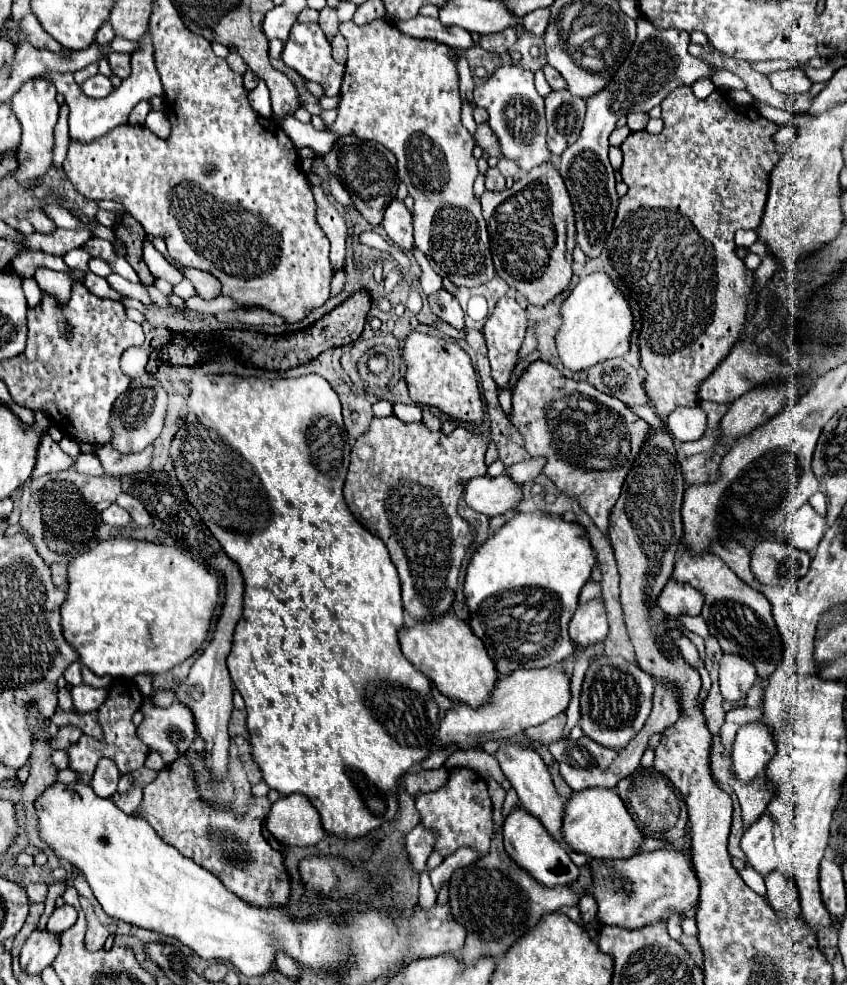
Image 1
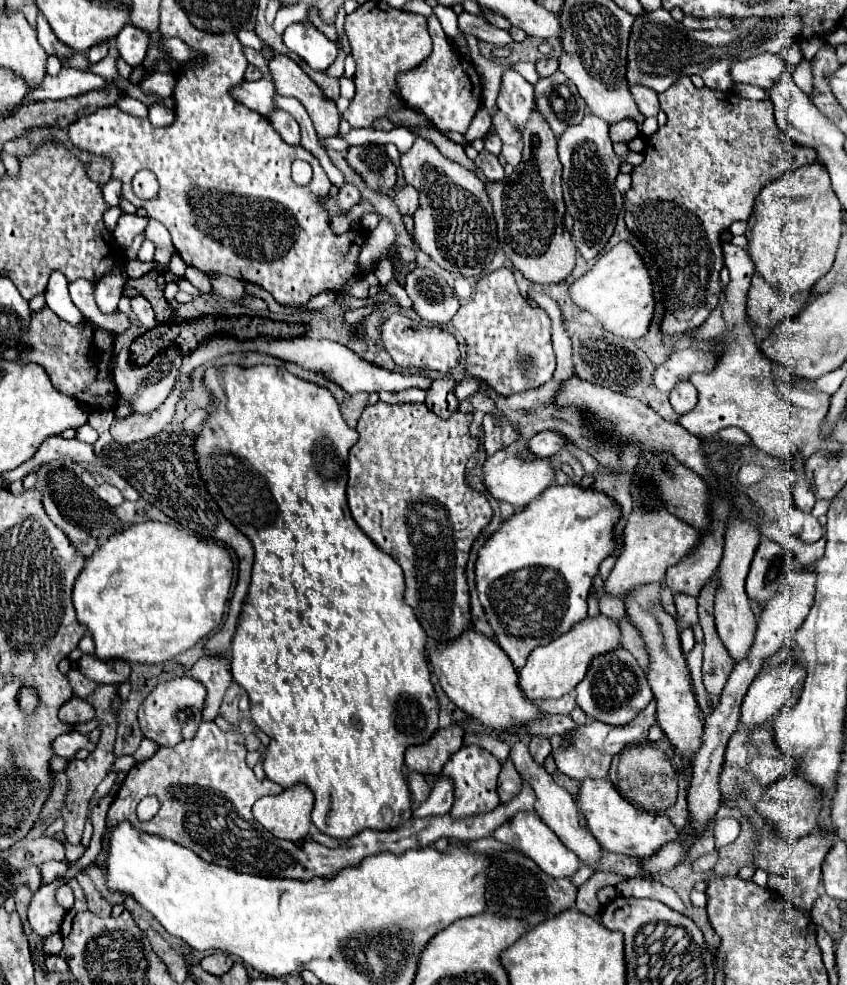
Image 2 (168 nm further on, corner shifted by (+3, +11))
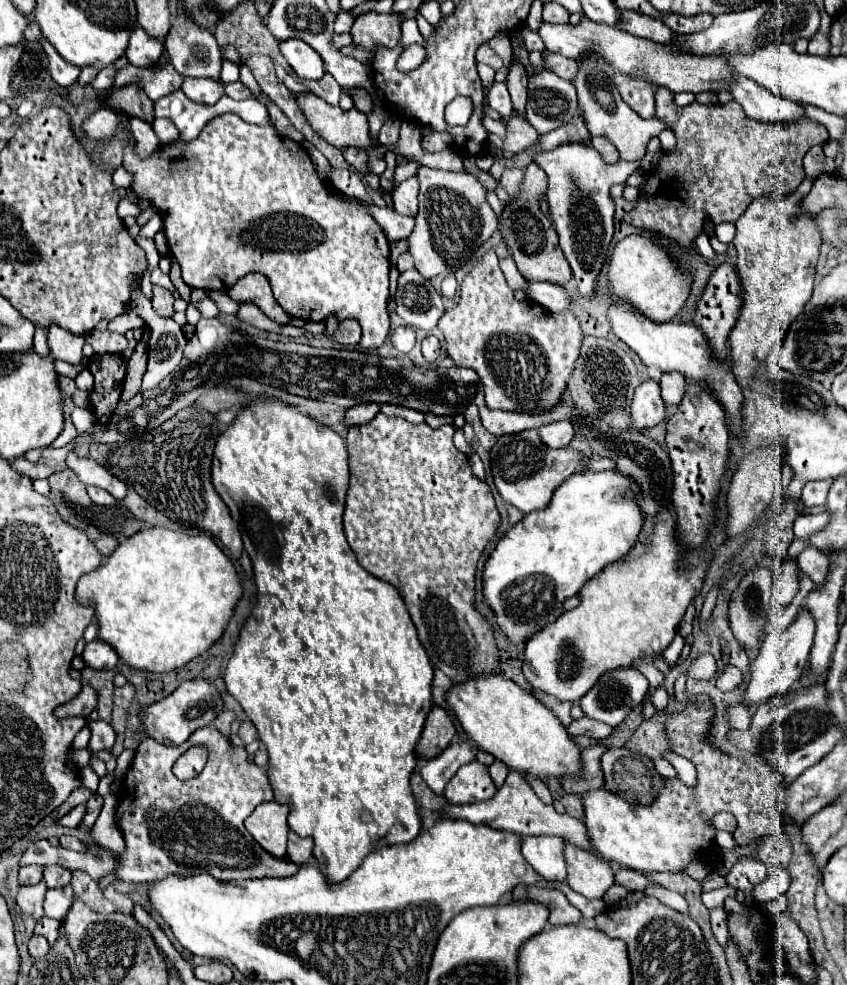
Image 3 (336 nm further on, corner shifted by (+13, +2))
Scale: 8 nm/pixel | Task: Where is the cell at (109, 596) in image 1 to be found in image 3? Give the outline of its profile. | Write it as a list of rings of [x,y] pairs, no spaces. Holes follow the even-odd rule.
[[[148,528],[126,538],[106,564],[86,574],[78,582],[76,598],[80,602],[96,602],[100,624],[98,638],[110,642],[118,656],[130,666],[148,672],[172,672],[204,654],[218,642],[234,616],[234,608],[242,596],[242,584],[234,562],[208,534],[184,534],[168,528]]]

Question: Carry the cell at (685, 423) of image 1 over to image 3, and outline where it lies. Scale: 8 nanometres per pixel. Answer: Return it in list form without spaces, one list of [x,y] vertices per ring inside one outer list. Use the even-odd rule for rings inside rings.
[[[662,372],[660,376],[660,390],[662,390],[662,400],[668,406],[678,406],[684,390],[686,390],[686,380],[680,372]]]

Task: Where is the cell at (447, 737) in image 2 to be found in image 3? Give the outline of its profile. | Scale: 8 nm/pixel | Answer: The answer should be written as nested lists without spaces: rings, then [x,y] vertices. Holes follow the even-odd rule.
[[[432,706],[422,730],[422,738],[416,748],[418,756],[422,760],[438,756],[438,752],[442,752],[450,744],[454,734],[456,734],[456,726],[452,716],[444,708]]]

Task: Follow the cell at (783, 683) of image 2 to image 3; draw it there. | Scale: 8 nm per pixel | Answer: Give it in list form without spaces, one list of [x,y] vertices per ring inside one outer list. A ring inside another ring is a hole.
[[[806,610],[798,612],[794,622],[786,630],[770,630],[768,632],[768,636],[760,644],[758,656],[750,664],[752,678],[746,688],[746,702],[752,708],[762,704],[764,700],[768,700],[774,694],[788,692],[792,688],[792,684],[798,682],[802,668],[806,666],[810,648],[812,648],[812,640],[814,640],[814,618]]]

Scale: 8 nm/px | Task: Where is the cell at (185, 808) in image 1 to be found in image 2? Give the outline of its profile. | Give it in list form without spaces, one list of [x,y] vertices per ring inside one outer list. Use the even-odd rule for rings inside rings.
[[[214,721],[210,723],[200,723],[196,735],[192,739],[184,739],[174,747],[160,747],[154,757],[136,763],[130,773],[126,775],[114,803],[108,809],[108,823],[116,825],[124,819],[128,819],[130,823],[140,825],[142,831],[148,833],[156,833],[162,837],[168,837],[192,851],[196,851],[204,861],[208,863],[216,863],[240,873],[252,873],[252,875],[260,875],[260,877],[276,877],[276,879],[298,879],[298,881],[310,881],[314,877],[332,877],[338,875],[342,869],[348,867],[358,867],[366,857],[378,855],[378,853],[392,853],[392,855],[402,855],[410,849],[424,849],[430,847],[432,843],[436,843],[442,837],[456,837],[456,839],[482,839],[488,837],[500,823],[504,823],[506,819],[510,819],[514,813],[518,811],[534,811],[534,791],[528,783],[522,783],[522,791],[514,797],[514,801],[506,803],[506,805],[498,805],[496,811],[488,813],[488,815],[480,815],[476,819],[452,819],[450,815],[442,815],[440,819],[412,819],[412,823],[406,823],[404,827],[398,829],[390,829],[390,831],[372,831],[372,829],[364,829],[362,833],[350,837],[342,847],[338,849],[328,849],[320,843],[308,841],[308,853],[298,847],[292,841],[284,841],[284,839],[276,839],[270,831],[266,831],[252,815],[252,805],[264,797],[264,795],[276,795],[282,793],[284,789],[274,783],[274,781],[258,781],[254,771],[246,765],[246,747],[244,747],[244,737],[240,733],[234,731],[220,731],[216,727]],[[146,795],[156,795],[162,801],[162,807],[158,811],[156,817],[152,817],[150,821],[142,821],[136,815],[136,805],[146,797]]]

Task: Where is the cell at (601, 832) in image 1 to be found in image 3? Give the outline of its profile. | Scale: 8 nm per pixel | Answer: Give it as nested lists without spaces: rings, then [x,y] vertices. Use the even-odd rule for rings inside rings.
[[[698,694],[682,712],[666,720],[670,750],[686,756],[698,770],[694,788],[682,784],[678,778],[664,778],[664,788],[648,806],[632,804],[620,794],[602,788],[582,796],[584,824],[590,832],[590,840],[594,840],[594,848],[598,848],[604,860],[638,872],[684,872],[696,856],[712,860],[716,852],[716,832],[708,824],[710,818],[722,810],[734,814],[738,820],[738,828],[732,834],[738,846],[746,846],[756,838],[778,834],[786,828],[780,810],[782,776],[758,754],[738,757],[720,752],[710,742],[714,714],[712,698]]]

